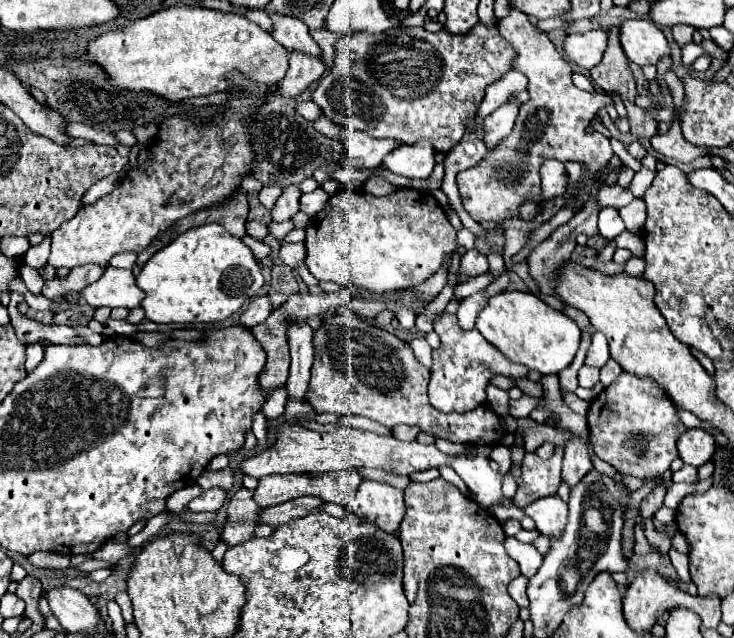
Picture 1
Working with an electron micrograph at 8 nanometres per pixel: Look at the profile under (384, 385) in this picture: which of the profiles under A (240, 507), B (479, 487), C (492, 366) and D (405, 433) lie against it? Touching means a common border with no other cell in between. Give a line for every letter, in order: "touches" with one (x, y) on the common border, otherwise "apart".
A: apart
B: touches (484, 445)
C: touches (441, 411)
D: touches (408, 425)

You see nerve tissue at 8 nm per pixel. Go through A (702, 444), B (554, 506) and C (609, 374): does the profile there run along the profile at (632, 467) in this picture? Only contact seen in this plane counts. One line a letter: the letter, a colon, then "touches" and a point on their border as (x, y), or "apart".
A: touches (677, 441)
B: apart
C: touches (615, 379)

